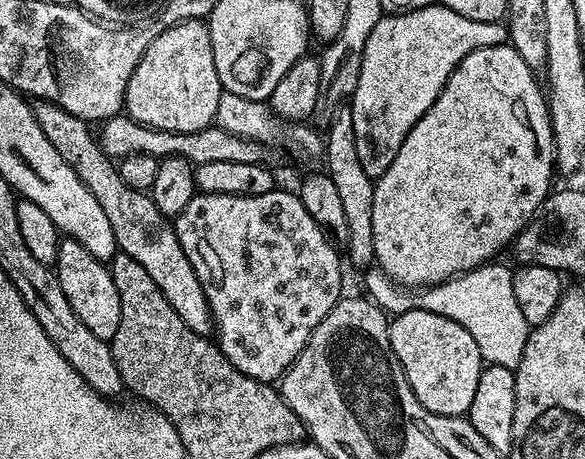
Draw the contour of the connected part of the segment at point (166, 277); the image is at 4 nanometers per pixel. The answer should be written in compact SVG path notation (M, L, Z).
M55 101L34 102L32 109L43 133L47 133L47 141L51 141L51 145L55 145L59 157L63 157L63 161L67 161L67 165L71 165L71 169L75 169L79 181L83 181L83 185L87 185L87 189L91 189L95 201L99 201L99 205L103 205L103 213L107 213L107 221L111 221L111 230L115 232L115 241L120 254L122 256L125 254L126 260L138 263L143 269L147 269L147 277L151 277L151 281L155 281L155 285L159 285L159 293L163 293L163 297L167 297L171 309L175 309L175 313L179 313L179 318L183 321L183 325L187 325L187 329L206 337L212 336L215 331L213 315L209 311L209 302L203 293L203 285L199 281L191 261L187 261L187 253L183 253L183 245L179 245L176 226L166 215L159 213L152 194L135 189L131 185L127 185L127 181L123 181L118 164L102 150L94 132L93 135L89 132L90 124L86 120L67 113L67 109L63 109Z

